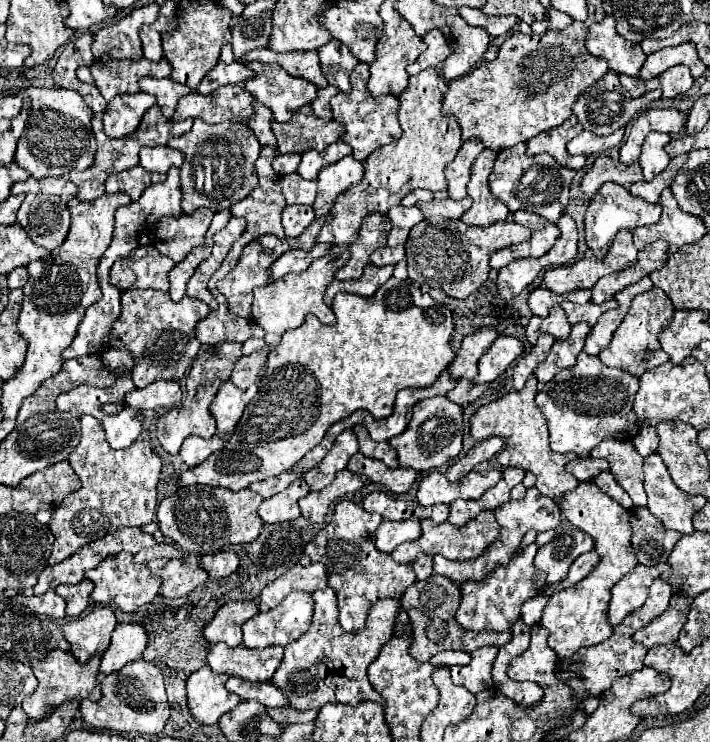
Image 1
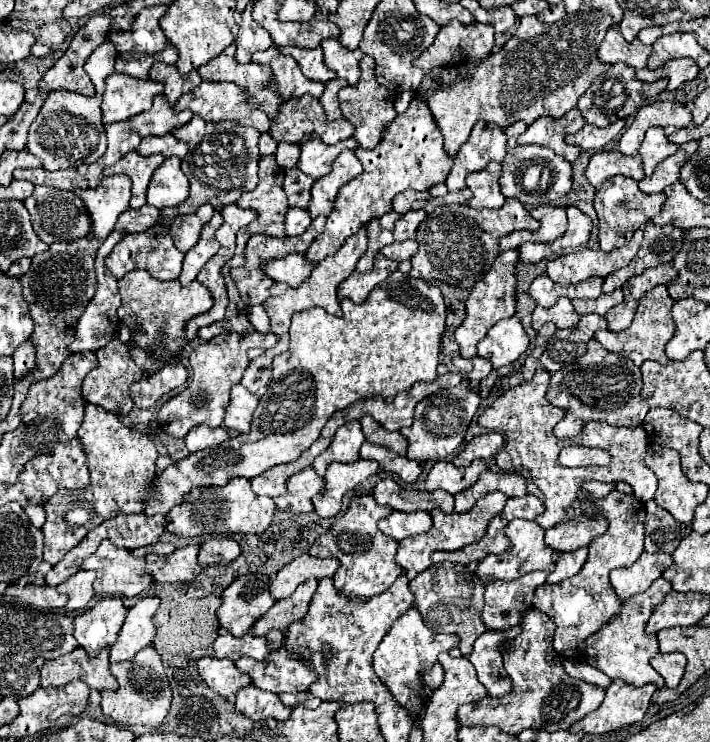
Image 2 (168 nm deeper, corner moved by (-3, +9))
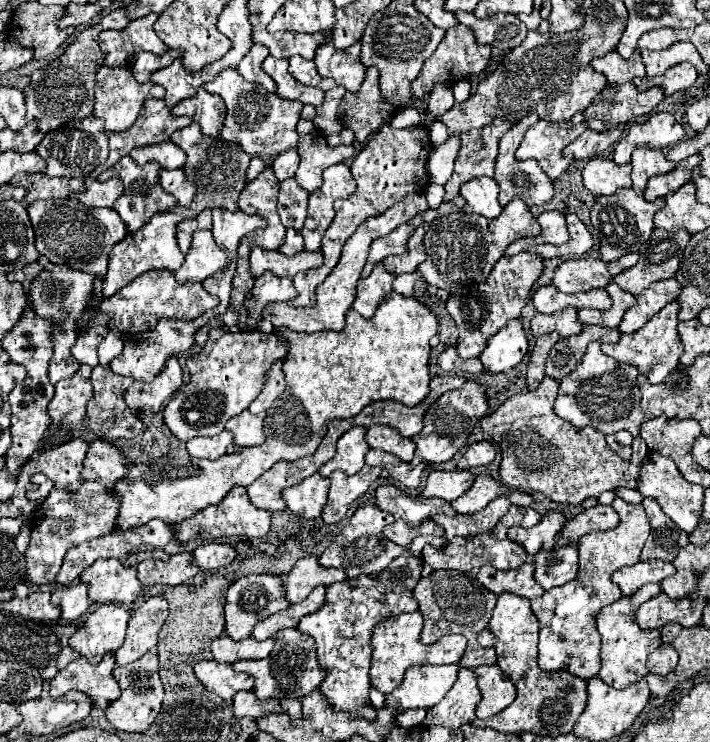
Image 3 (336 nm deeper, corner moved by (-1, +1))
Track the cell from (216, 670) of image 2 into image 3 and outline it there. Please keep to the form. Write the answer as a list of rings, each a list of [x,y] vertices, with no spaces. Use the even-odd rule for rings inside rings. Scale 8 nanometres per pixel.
[[[201,661],[195,665],[197,679],[221,699],[233,699],[237,691],[253,689],[253,677],[247,673],[235,673],[231,665],[221,665],[215,661]]]

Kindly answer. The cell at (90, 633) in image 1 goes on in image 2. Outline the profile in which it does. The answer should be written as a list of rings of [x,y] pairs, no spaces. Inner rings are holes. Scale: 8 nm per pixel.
[[[119,597],[103,599],[91,609],[75,617],[75,639],[89,657],[99,655],[107,645],[113,645],[123,625],[127,609]]]

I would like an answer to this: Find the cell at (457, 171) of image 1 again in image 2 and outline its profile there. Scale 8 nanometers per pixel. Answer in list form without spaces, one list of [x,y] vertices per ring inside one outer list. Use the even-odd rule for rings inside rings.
[[[477,121],[467,143],[461,145],[453,169],[445,181],[449,191],[459,191],[465,187],[465,177],[473,171],[481,171],[489,161],[503,161],[505,153],[505,133],[499,125]]]

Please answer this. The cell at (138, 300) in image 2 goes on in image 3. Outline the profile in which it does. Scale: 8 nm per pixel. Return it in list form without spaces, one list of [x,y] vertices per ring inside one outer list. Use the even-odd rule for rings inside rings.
[[[147,271],[139,275],[135,281],[125,285],[115,297],[103,299],[99,305],[99,313],[109,315],[107,329],[117,329],[119,333],[143,333],[145,329],[153,329],[161,317],[169,319],[195,319],[201,313],[219,305],[219,299],[205,291],[201,283],[177,283],[171,271]]]

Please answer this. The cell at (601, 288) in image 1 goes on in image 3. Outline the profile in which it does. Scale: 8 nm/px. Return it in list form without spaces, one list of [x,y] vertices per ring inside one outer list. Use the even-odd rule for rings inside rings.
[[[655,229],[649,239],[649,245],[645,245],[643,249],[639,263],[633,269],[619,273],[613,283],[633,295],[639,295],[651,283],[671,279],[679,267],[689,237],[691,235],[685,229],[679,229],[675,233]]]

